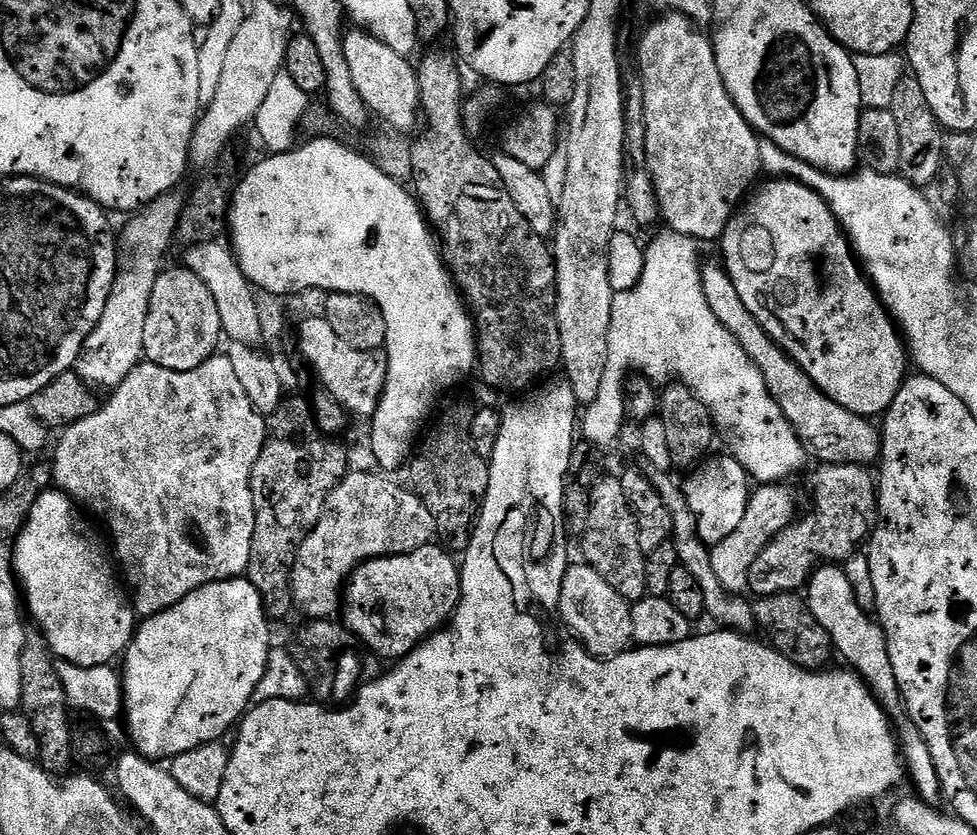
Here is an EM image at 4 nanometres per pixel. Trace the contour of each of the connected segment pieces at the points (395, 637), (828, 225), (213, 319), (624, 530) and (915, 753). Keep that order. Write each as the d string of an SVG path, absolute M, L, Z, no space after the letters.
M429 542L423 544L418 550L410 550L406 554L398 554L397 556L379 556L373 560L365 560L364 563L358 564L348 582L344 586L342 593L342 623L357 641L360 640L372 652L377 652L380 656L385 656L388 662L395 662L402 656L408 656L418 645L421 640L427 640L434 632L439 632L441 628L447 625L452 615L456 613L456 607L460 604L460 568L454 561L453 553L445 550L439 543Z
M772 178L767 182L769 184L762 185L763 183L761 183L743 201L742 207L726 226L724 235L718 244L718 247L724 251L722 267L728 273L734 290L738 292L738 298L742 300L742 306L746 306L746 310L750 310L750 314L762 326L762 330L766 330L772 341L779 344L787 352L788 357L812 379L814 386L818 390L822 390L831 400L838 402L838 406L850 410L854 414L865 418L883 417L888 407L894 402L898 390L906 379L906 371L904 372L904 360L906 364L905 341L902 339L892 317L889 316L888 309L884 307L880 297L876 295L875 288L872 287L867 275L862 271L861 265L852 251L852 245L848 243L848 238L845 236L839 222L834 218L830 206L826 206L826 202L821 196L814 194L814 190L802 186L797 180Z
M177 266L161 271L154 282L154 294L150 294L150 310L146 314L146 330L142 330L144 343L144 360L150 364L157 364L166 370L185 372L202 366L217 351L216 348L222 341L222 329L218 318L218 308L214 306L214 298L210 290L206 290L206 282L198 278L190 269Z
M604 476L601 480L597 479L590 489L590 499L586 505L586 521L588 525L584 528L584 541L581 542L580 548L584 551L582 556L583 563L589 564L598 574L602 574L602 578L606 582L610 582L610 586L622 594L622 598L629 602L641 600L646 594L644 579L646 578L646 566L644 561L646 553L642 550L642 546L638 546L638 530L634 522L634 516L630 510L630 506L626 502L626 492L622 490L622 482L620 476Z
M825 563L813 572L806 585L806 599L810 614L814 614L818 626L822 626L826 634L830 634L833 649L838 656L848 660L847 667L868 685L876 701L884 707L885 712L894 721L894 731L902 753L902 764L906 769L907 779L909 776L913 786L916 787L913 788L915 795L927 804L939 805L942 793L938 770L934 766L934 758L930 758L930 746L926 746L926 738L922 738L918 726L914 726L914 722L908 717L908 711L904 708L898 678L894 678L894 666L890 666L890 654L888 643L884 638L884 629L860 607L843 567L835 563Z

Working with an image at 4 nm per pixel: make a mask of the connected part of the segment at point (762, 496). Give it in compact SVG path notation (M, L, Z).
M778 483L757 487L748 497L746 514L742 514L742 522L738 522L734 534L722 538L722 542L711 545L714 574L718 574L718 582L722 582L727 592L740 594L747 589L750 566L754 564L754 558L780 533L781 529L795 519L796 496L790 489L784 487L788 486Z

